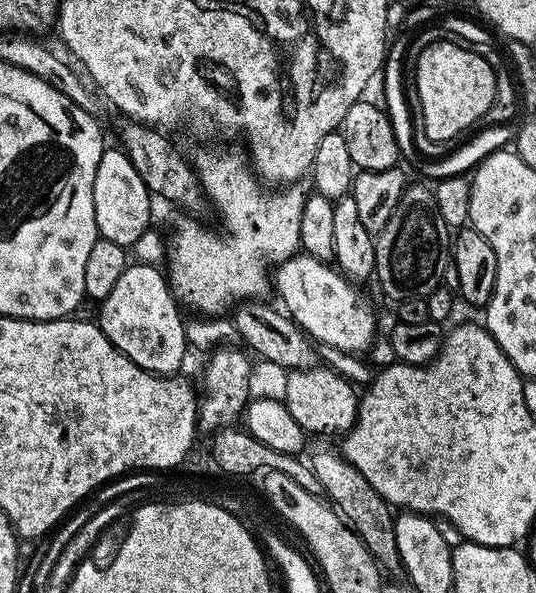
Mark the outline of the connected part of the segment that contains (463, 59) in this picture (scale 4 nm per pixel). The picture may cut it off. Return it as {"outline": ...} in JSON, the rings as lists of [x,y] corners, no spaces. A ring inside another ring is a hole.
{"outline":[[[446,41],[442,43],[435,43],[427,46],[423,53],[420,53],[418,57],[415,58],[415,65],[417,65],[417,103],[421,106],[421,121],[419,117],[419,123],[425,126],[425,135],[433,143],[445,143],[448,139],[453,139],[456,135],[461,135],[464,133],[468,127],[473,127],[478,122],[479,124],[484,120],[487,109],[491,109],[493,104],[493,98],[495,97],[495,73],[493,72],[494,64],[486,56],[481,55],[476,49],[470,49],[468,46],[462,45],[460,42],[456,41]]]}

